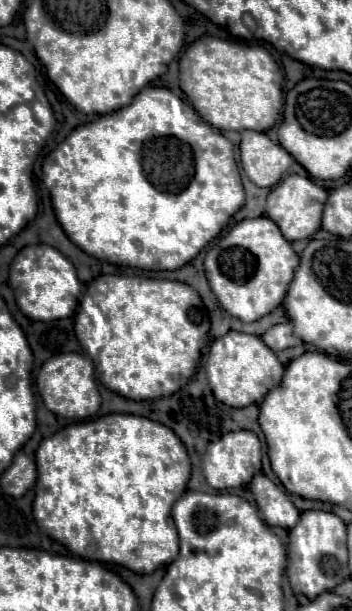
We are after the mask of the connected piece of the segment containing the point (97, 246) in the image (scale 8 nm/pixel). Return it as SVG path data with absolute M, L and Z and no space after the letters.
M145 87L143 91L139 91L135 95L135 99L127 107L107 113L87 125L75 127L67 135L67 139L63 143L59 143L59 147L53 149L43 159L43 183L47 185L47 189L51 193L53 207L55 207L55 213L57 213L57 219L59 219L63 231L77 247L81 247L85 253L89 253L101 261L109 261L115 265L127 265L127 267L139 267L139 269L147 269L147 271L173 271L173 269L179 269L185 263L189 263L211 239L215 239L221 233L221 229L225 227L229 217L235 215L235 211L239 211L241 205L245 203L245 191L243 191L237 163L233 157L231 141L225 139L219 133L219 129L205 123L189 103L185 103L181 97L177 97L167 87Z

